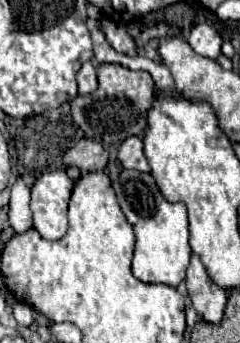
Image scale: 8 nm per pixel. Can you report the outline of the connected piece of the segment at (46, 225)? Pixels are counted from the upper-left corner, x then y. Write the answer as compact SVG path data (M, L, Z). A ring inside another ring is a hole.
M65 170L43 174L31 188L33 226L45 240L59 240L67 232L67 204L75 182Z

